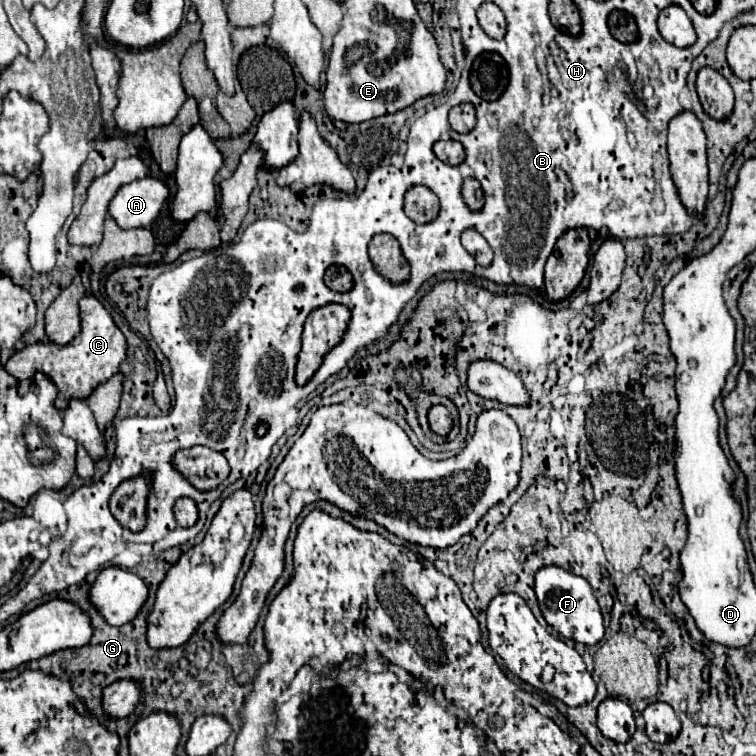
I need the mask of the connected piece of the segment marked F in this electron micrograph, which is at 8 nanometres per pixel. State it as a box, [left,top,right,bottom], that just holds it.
[534,565,604,645]

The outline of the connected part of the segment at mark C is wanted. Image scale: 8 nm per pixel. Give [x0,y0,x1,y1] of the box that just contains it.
[6,295,126,399]

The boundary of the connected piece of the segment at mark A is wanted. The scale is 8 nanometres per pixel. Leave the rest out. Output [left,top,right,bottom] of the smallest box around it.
[108,177,168,229]

